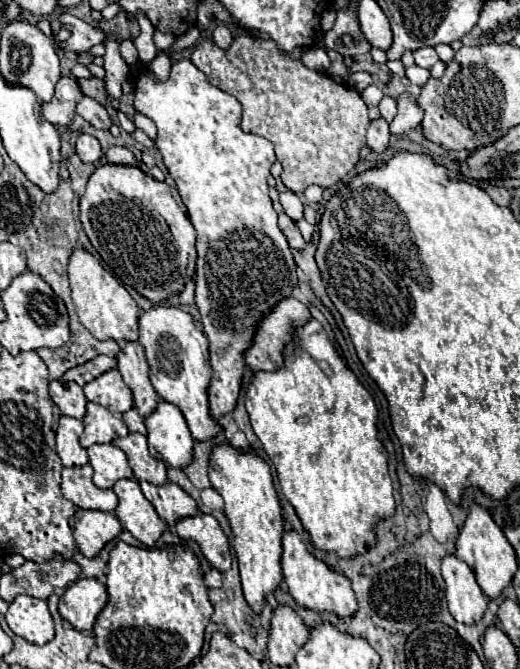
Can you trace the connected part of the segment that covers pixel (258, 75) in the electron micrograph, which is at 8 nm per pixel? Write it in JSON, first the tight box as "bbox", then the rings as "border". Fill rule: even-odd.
{"bbox":[190,35,370,195],"border":[[[238,35],[226,51],[216,47],[212,39],[202,39],[196,45],[190,61],[208,77],[212,85],[234,95],[242,103],[244,131],[262,135],[274,143],[276,159],[282,163],[280,179],[296,195],[302,193],[308,185],[334,187],[356,167],[358,153],[366,143],[366,129],[370,123],[368,107],[356,91],[346,89],[324,73],[304,67],[302,61],[290,59],[286,53],[278,51],[272,39],[260,41],[250,35]]]}

